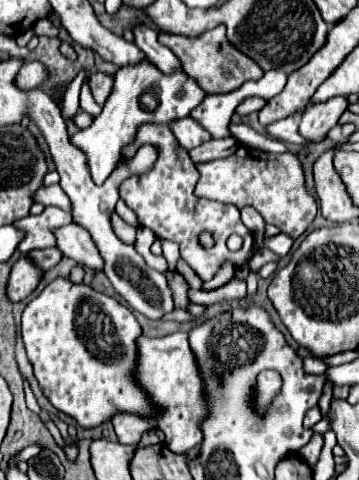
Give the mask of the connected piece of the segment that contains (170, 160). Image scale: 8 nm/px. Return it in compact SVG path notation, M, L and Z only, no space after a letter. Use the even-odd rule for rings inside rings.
M146 123L138 129L136 141L128 147L124 147L122 157L130 159L136 149L144 143L154 143L160 149L158 161L154 163L154 167L144 173L144 175L132 175L128 177L122 185L120 185L120 199L138 215L138 221L142 227L152 229L158 237L168 239L178 243L180 247L180 255L182 259L204 279L210 281L224 263L234 265L236 269L242 267L250 257L252 257L252 249L254 249L254 235L244 227L244 223L240 221L240 211L234 205L228 203L218 203L218 201L210 201L210 199L200 199L194 195L194 187L198 181L198 171L196 165L190 161L190 157L186 155L184 149L176 147L176 139L174 133L170 131L168 125L152 125ZM200 231L212 231L214 235L214 247L212 249L204 249L198 243L198 233ZM236 233L244 239L244 245L240 251L232 253L226 247L226 239Z

